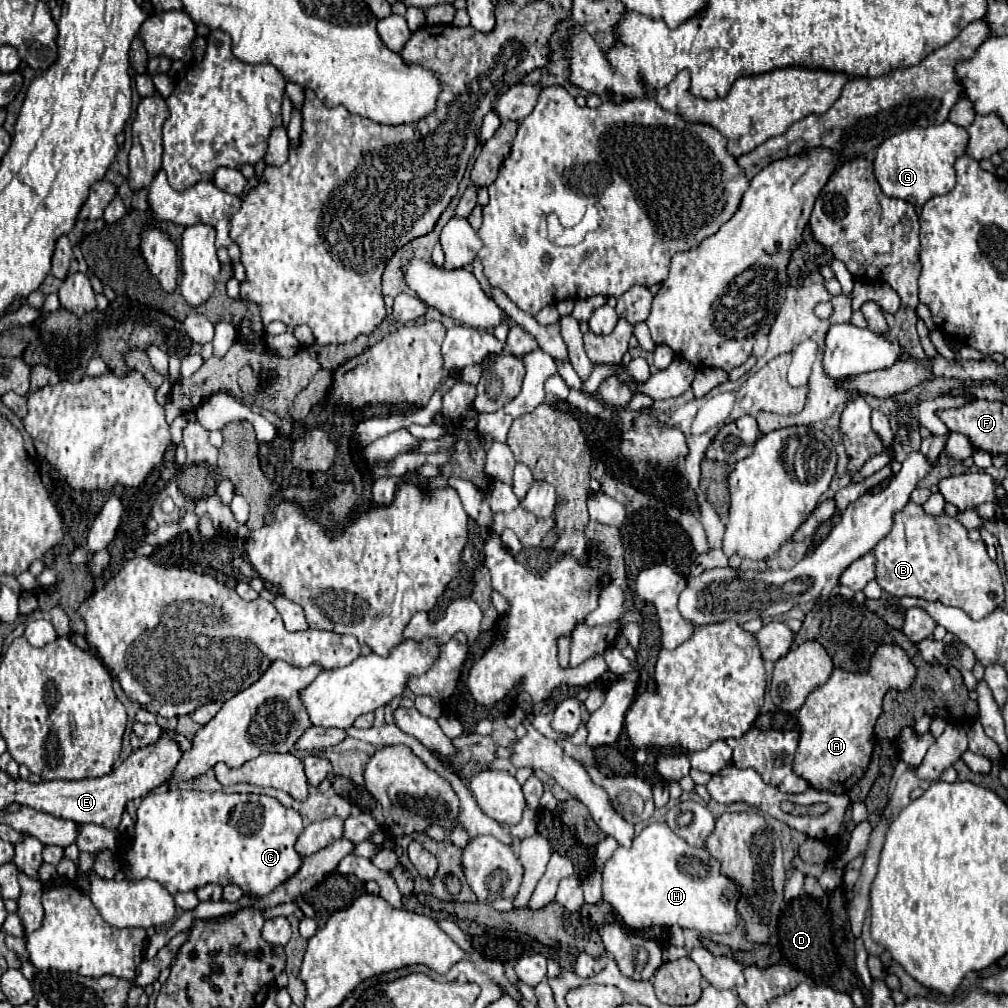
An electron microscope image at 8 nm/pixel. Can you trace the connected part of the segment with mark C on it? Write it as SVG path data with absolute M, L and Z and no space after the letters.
M165 789L149 793L135 821L135 835L125 841L127 847L125 867L131 879L149 877L159 881L171 895L179 891L195 891L207 883L217 883L221 887L233 883L243 889L245 895L267 895L277 889L283 881L291 879L301 865L301 857L295 851L295 841L305 829L301 815L295 809L283 807L275 797L269 795L227 795L227 793L207 793L207 791L181 791Z

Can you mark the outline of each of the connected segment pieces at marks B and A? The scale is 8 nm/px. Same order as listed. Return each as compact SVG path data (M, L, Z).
M907 503L893 517L891 533L877 543L875 581L891 597L917 595L963 609L971 619L983 619L1003 603L1003 583L983 541L971 541L967 529L949 515L927 515L921 505Z
M885 643L871 657L871 669L867 673L859 675L835 669L829 681L811 691L799 709L801 741L795 751L793 771L817 791L849 793L869 767L876 741L875 721L881 715L885 693L891 687L899 691L907 689L913 673L915 669L905 651Z

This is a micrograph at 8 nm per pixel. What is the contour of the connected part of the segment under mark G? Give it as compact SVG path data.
M945 121L941 125L911 127L887 137L875 155L875 177L885 195L911 205L925 205L931 197L945 195L955 187L955 159L965 155L967 129Z

